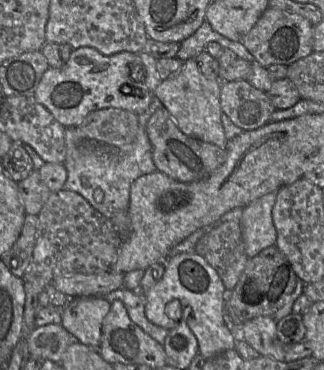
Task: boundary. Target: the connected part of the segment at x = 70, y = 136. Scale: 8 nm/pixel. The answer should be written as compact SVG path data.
M140 125L131 150L108 149L103 153L83 151L80 144L89 141L78 127L65 127L66 159L64 167L67 179L63 190L81 195L91 206L107 219L112 220L117 212L127 212L132 183L142 175L157 171L152 157L152 146L146 130Z

